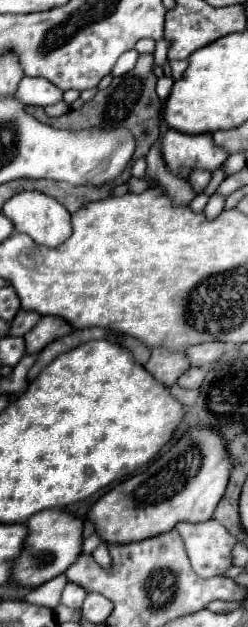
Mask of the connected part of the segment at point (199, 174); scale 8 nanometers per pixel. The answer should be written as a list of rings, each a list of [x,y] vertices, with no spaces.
[[[197,169],[197,171],[191,171],[189,181],[195,187],[195,191],[201,193],[207,187],[207,183],[211,181],[211,175],[213,175],[213,171],[209,171],[209,169]]]

